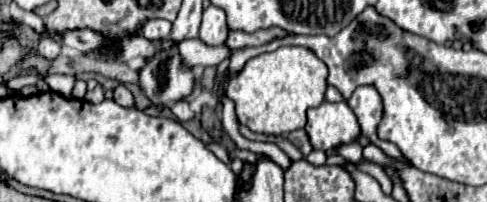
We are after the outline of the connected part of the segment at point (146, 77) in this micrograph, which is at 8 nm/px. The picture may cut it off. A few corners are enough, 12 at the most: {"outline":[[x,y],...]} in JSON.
{"outline":[[176,47],[140,71],[140,89],[156,105],[190,95],[194,73]]}

